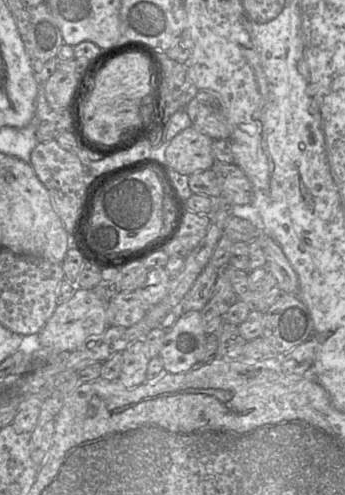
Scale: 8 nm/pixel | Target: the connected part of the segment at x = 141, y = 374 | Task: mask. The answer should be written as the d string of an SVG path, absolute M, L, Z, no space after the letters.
M144 340L134 341L122 352L123 364L118 380L132 389L146 382L146 370L150 359L144 353Z

